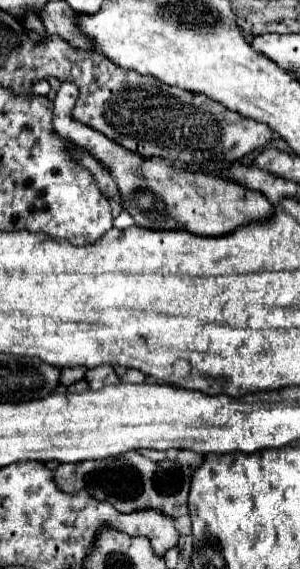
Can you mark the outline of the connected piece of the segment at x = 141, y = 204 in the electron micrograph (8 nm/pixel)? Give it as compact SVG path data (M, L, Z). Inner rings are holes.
M68 81L62 83L54 99L54 129L64 139L72 139L78 147L88 151L106 167L106 173L118 185L124 211L134 217L136 225L142 225L146 229L184 229L194 235L218 237L234 231L248 221L262 221L270 217L272 203L268 201L268 197L254 189L248 189L224 177L218 179L210 173L190 169L186 171L184 167L168 165L162 159L146 159L134 155L106 135L94 131L92 127L86 127L72 117L76 101L78 87Z

